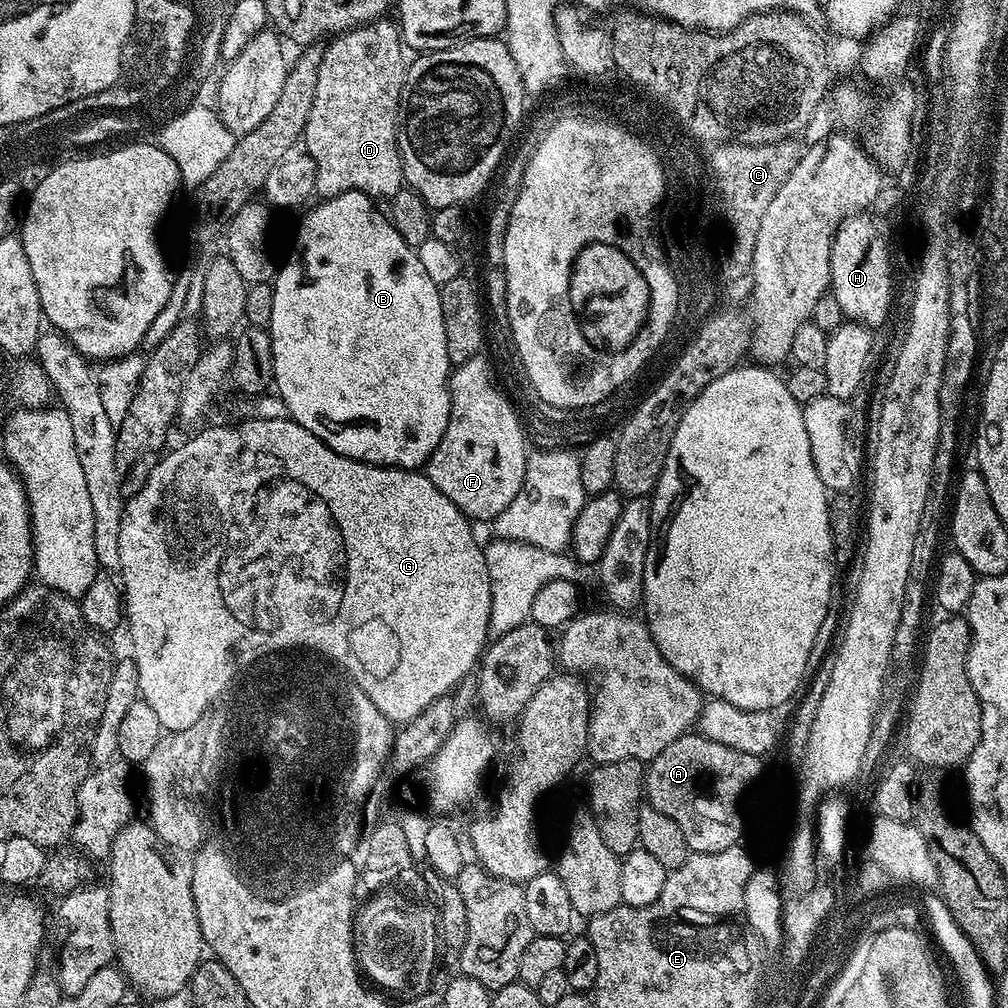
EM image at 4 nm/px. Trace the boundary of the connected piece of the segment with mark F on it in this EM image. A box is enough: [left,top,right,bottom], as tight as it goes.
[426,354,530,522]

